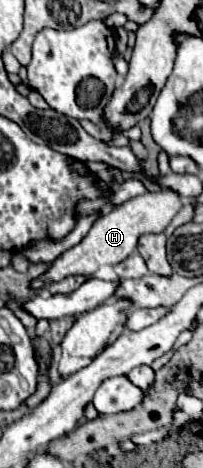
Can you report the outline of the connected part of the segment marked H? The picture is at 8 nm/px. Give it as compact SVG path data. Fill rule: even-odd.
M160 191L160 193L144 193L140 197L134 197L122 205L118 205L112 213L96 219L90 233L72 249L62 253L52 265L46 275L42 275L38 281L34 281L34 287L42 287L48 281L60 281L68 275L94 275L100 265L116 265L124 261L138 243L140 235L146 233L162 233L172 217L178 213L180 203L178 195L172 191Z

